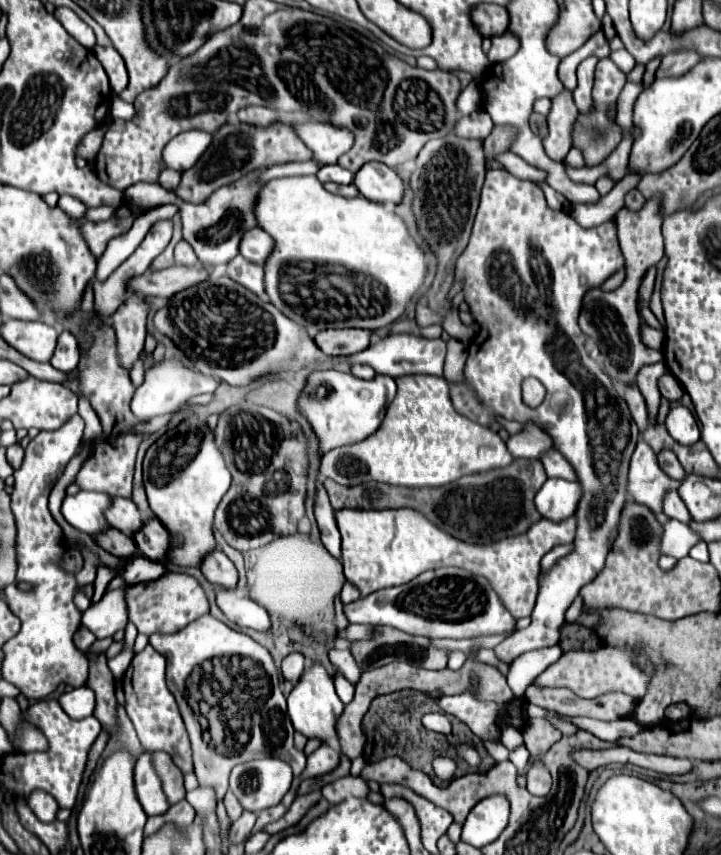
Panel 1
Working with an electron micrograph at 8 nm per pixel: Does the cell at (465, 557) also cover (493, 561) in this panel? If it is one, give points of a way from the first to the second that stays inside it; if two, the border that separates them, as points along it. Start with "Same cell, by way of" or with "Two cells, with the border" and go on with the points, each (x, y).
Same cell, by way of (479, 554)

